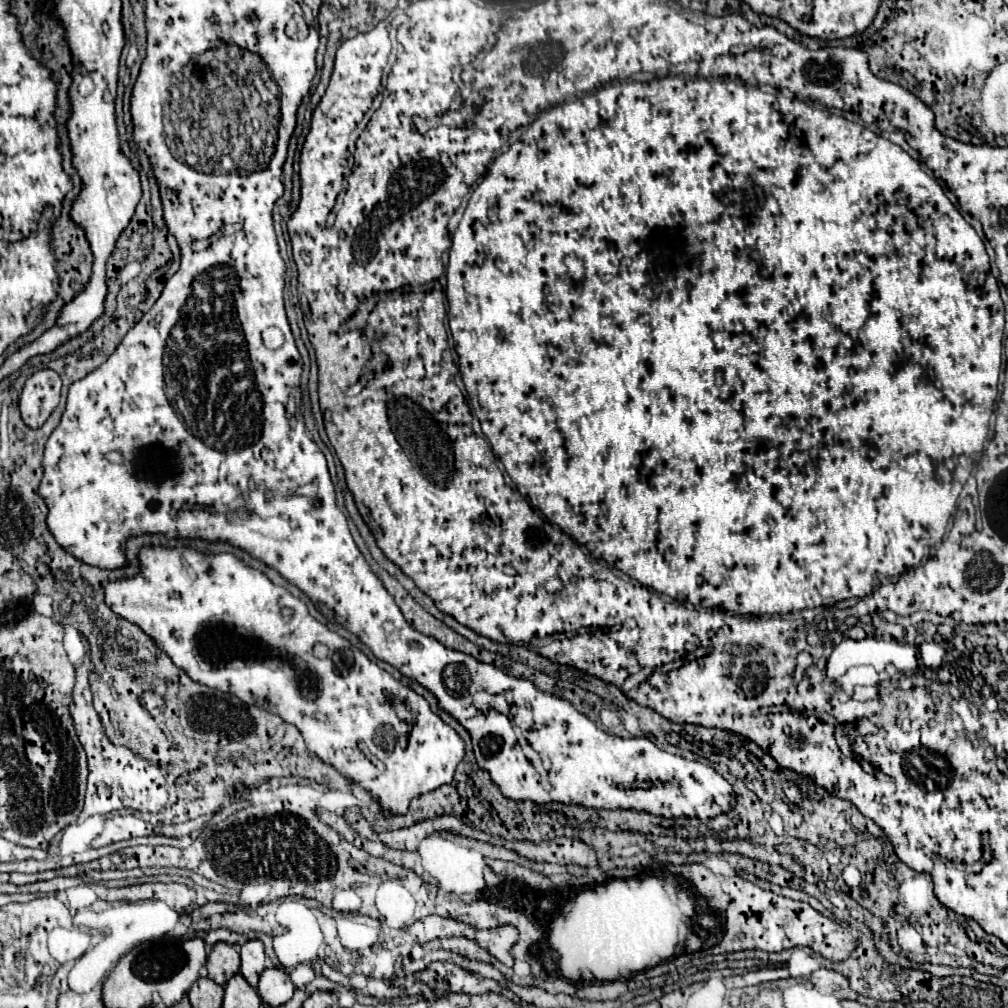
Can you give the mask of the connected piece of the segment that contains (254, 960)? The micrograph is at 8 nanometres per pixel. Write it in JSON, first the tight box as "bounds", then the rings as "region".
{"bounds":[240,940,266,984],"region":[[[248,940],[240,946],[240,956],[242,956],[242,964],[240,964],[240,974],[252,984],[258,984],[258,976],[260,972],[266,968],[266,954],[264,954],[264,944],[260,940]]]}

